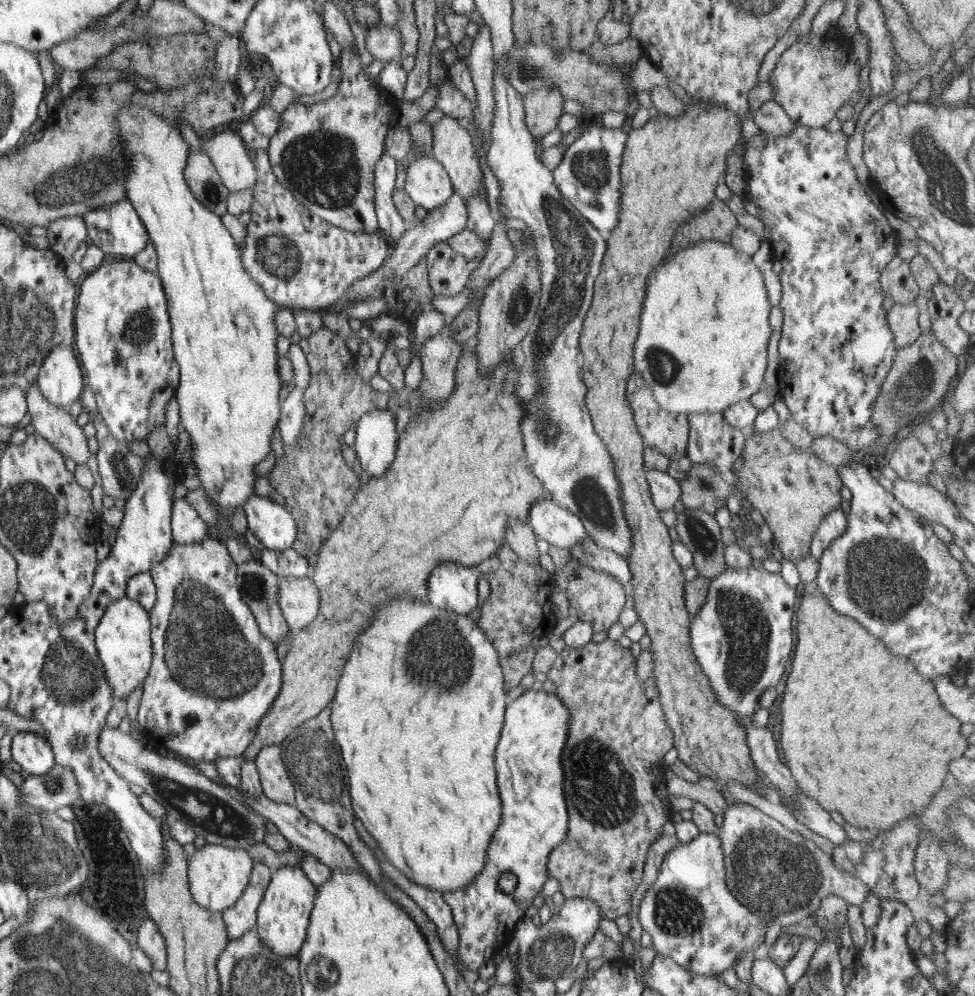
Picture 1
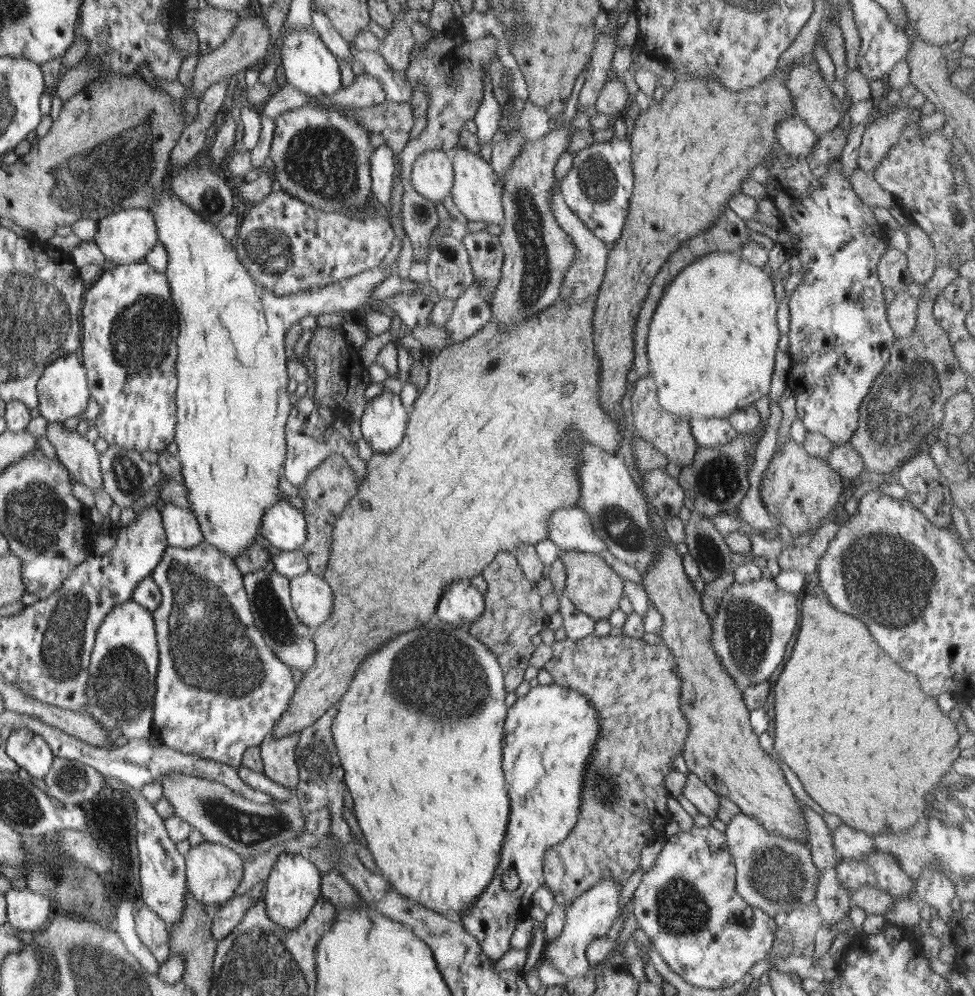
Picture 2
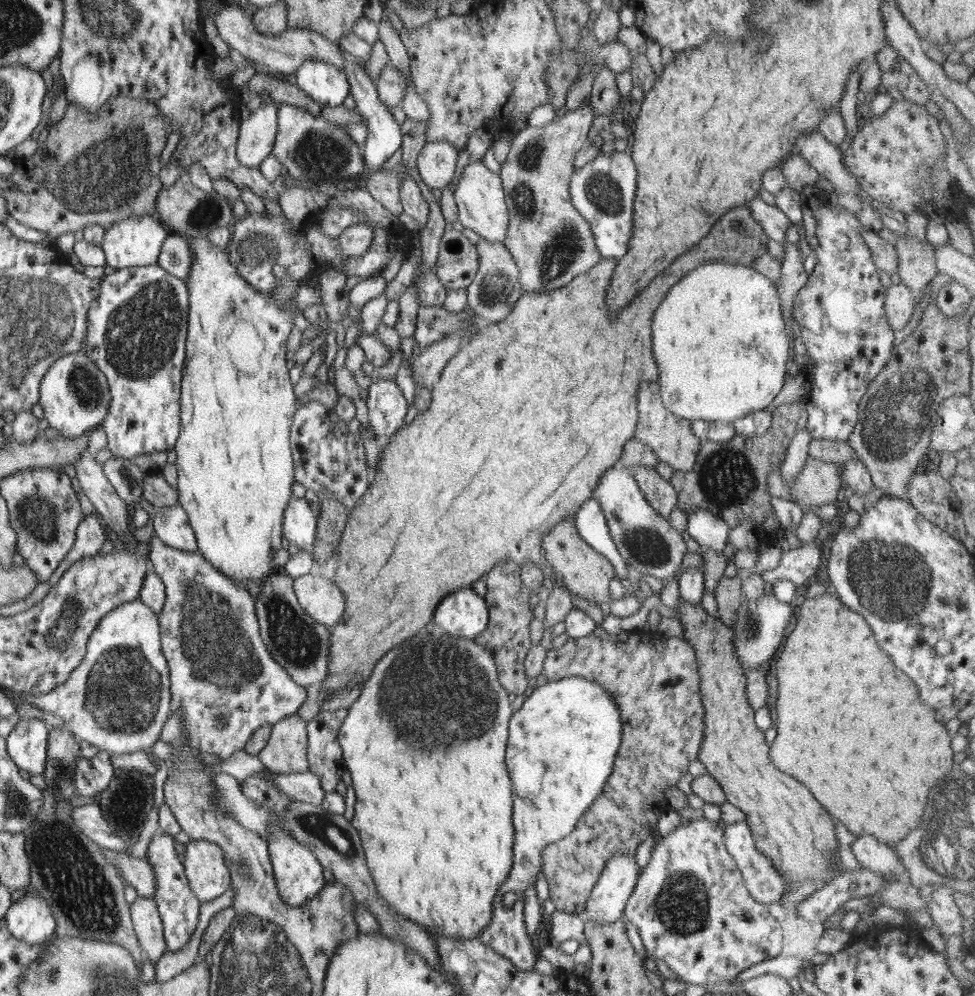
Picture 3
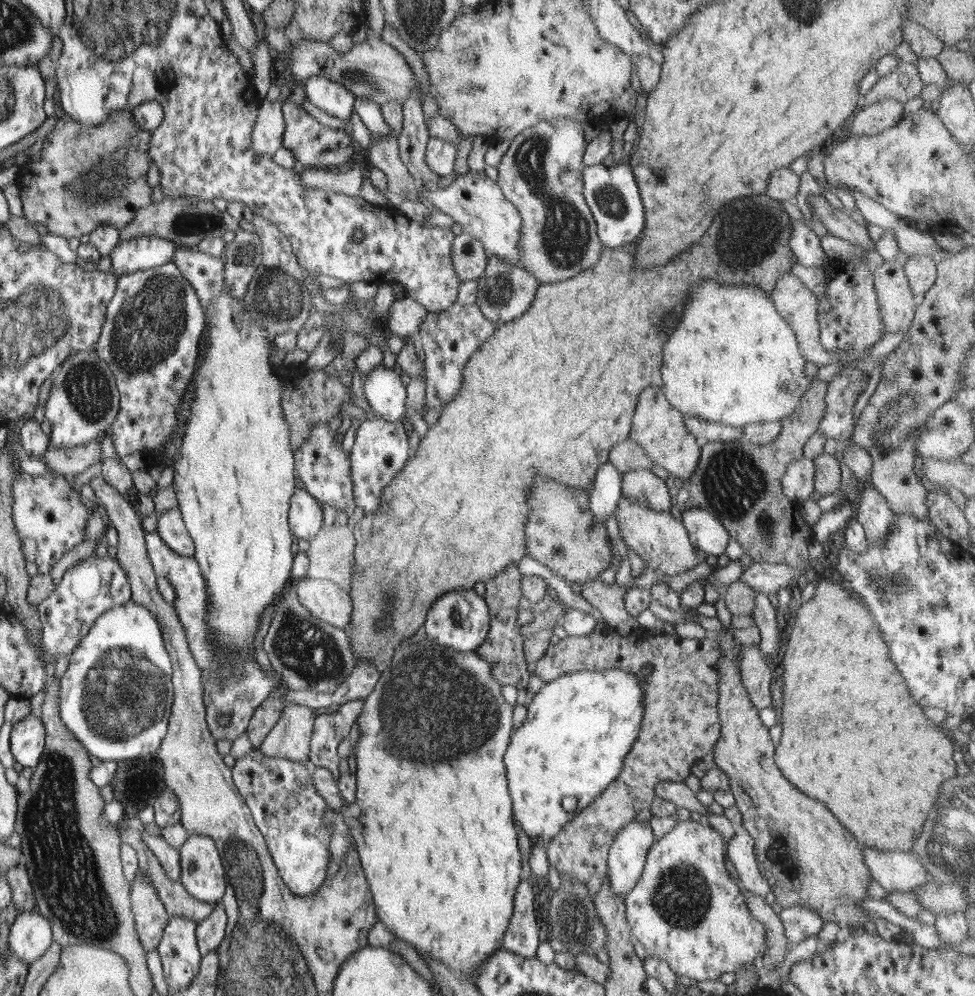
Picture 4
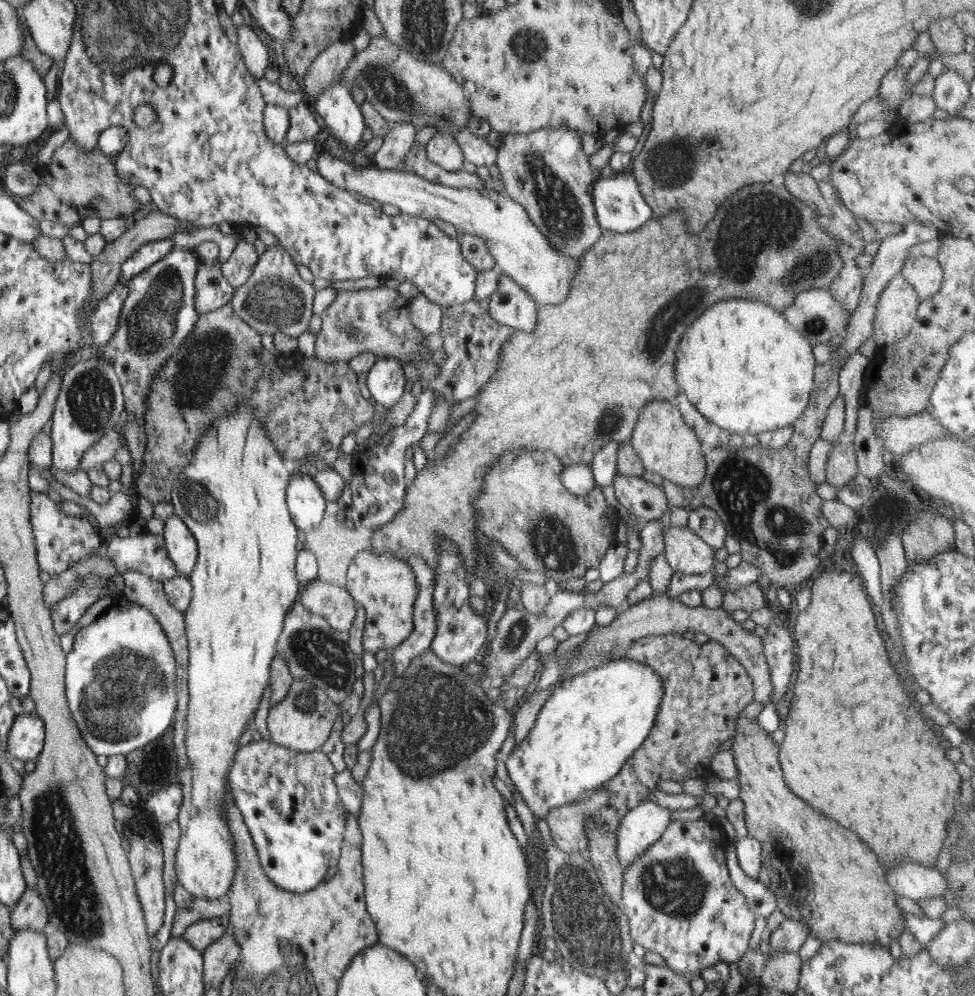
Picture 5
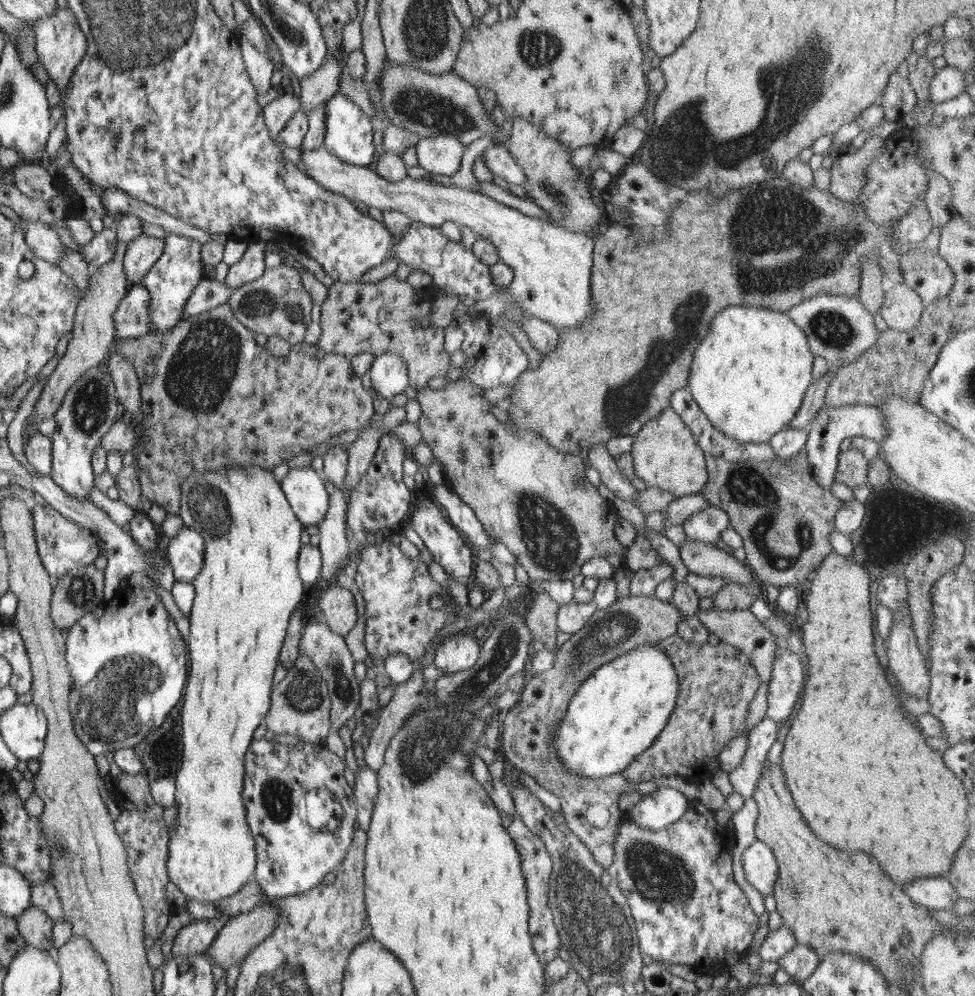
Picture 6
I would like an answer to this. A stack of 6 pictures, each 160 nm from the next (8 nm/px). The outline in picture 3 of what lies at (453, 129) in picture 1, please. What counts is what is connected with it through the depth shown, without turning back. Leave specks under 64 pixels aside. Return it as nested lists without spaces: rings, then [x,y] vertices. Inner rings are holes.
[[[465,161],[456,179],[453,198],[458,208],[458,219],[464,229],[474,231],[480,239],[503,243],[510,220],[508,220],[508,206],[504,200],[504,189],[500,176],[488,170],[482,161]]]

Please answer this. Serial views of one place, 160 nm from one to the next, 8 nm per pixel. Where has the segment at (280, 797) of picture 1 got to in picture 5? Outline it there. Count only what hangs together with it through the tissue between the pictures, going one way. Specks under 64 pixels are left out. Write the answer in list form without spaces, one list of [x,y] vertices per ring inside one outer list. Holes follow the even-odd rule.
[[[295,680],[288,690],[288,696],[270,708],[267,720],[268,732],[274,743],[295,751],[311,753],[320,750],[327,741],[334,721],[340,718],[341,714],[339,704],[326,696],[318,686]]]

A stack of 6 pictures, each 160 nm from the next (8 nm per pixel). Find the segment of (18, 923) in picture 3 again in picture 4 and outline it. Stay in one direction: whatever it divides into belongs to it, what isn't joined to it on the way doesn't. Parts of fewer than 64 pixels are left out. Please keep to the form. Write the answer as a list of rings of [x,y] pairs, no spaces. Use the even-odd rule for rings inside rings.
[[[37,910],[18,914],[8,937],[11,953],[30,965],[49,950],[53,941],[52,924]]]

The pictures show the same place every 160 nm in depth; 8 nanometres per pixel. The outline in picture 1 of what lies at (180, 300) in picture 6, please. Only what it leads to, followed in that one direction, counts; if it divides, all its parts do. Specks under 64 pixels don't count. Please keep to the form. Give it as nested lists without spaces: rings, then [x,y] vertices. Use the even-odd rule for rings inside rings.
[[[120,259],[100,265],[92,274],[82,277],[77,303],[77,345],[97,402],[99,415],[110,434],[130,443],[147,440],[155,426],[166,422],[166,406],[176,396],[179,366],[173,353],[172,320],[169,319],[168,295],[155,271],[147,271],[131,259]]]

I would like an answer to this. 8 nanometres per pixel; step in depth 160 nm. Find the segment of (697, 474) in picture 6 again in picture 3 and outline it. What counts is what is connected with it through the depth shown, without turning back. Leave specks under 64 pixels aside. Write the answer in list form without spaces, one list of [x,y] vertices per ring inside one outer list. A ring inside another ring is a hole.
[[[642,381],[637,392],[637,409],[639,421],[635,430],[635,437],[651,448],[660,461],[669,464],[673,470],[687,473],[692,470],[698,457],[702,440],[691,429],[691,421],[680,418],[663,405],[659,381]]]

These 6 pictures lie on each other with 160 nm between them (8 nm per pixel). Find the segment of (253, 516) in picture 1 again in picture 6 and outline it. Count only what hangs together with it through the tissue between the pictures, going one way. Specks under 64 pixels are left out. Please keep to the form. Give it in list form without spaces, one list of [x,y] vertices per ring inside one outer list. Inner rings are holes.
[[[311,465],[289,468],[280,484],[303,526],[318,526],[329,507],[329,494],[322,475]]]

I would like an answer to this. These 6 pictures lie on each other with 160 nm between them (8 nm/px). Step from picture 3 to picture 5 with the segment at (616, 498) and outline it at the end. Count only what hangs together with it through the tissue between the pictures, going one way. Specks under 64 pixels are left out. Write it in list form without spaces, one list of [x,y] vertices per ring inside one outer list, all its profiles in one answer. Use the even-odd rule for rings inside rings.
[[[667,526],[662,553],[674,572],[706,574],[714,570],[715,550],[688,527]]]

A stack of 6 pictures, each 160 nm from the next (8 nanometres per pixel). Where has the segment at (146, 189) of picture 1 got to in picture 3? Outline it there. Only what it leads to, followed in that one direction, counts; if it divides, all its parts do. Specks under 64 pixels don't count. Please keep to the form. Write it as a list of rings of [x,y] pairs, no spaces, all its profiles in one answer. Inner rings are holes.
[[[198,237],[198,239],[188,239],[188,238],[185,238],[185,239],[186,239],[186,244],[188,244],[188,246],[189,246],[189,247],[190,247],[190,252],[192,252],[192,258],[193,258],[193,263],[192,263],[192,266],[191,266],[191,271],[190,271],[190,274],[189,274],[189,278],[187,278],[187,280],[186,280],[186,282],[187,282],[187,285],[188,285],[188,294],[189,294],[189,301],[188,301],[188,334],[187,334],[187,341],[186,341],[186,358],[185,358],[185,365],[184,365],[184,366],[183,366],[183,369],[182,369],[182,380],[181,380],[181,393],[180,393],[180,406],[181,406],[181,429],[180,429],[180,434],[179,434],[179,437],[178,437],[178,438],[177,438],[177,442],[176,442],[176,445],[175,445],[175,451],[176,451],[176,456],[177,456],[177,457],[178,457],[178,458],[176,458],[176,464],[175,464],[175,467],[176,467],[176,470],[177,470],[177,485],[176,485],[176,489],[177,489],[177,493],[178,493],[178,500],[179,500],[179,504],[180,504],[180,505],[181,505],[181,507],[182,507],[182,508],[183,508],[183,509],[184,509],[184,510],[185,510],[185,511],[186,511],[186,514],[187,514],[187,515],[188,515],[188,520],[189,520],[189,523],[190,523],[190,526],[191,526],[191,527],[192,527],[192,530],[193,530],[193,531],[194,531],[194,534],[195,534],[195,537],[196,537],[196,540],[197,540],[197,548],[198,548],[198,550],[199,550],[199,551],[201,551],[201,553],[202,553],[202,556],[203,556],[203,557],[204,557],[204,558],[205,558],[205,559],[206,559],[206,560],[207,560],[207,561],[208,561],[208,562],[210,562],[210,564],[211,564],[211,565],[212,565],[212,566],[215,566],[215,568],[217,568],[217,569],[218,569],[218,570],[219,570],[219,571],[220,571],[220,572],[221,572],[221,573],[222,573],[222,574],[225,574],[225,575],[226,575],[226,576],[229,576],[229,577],[230,577],[230,578],[231,578],[231,580],[235,580],[235,582],[239,582],[239,584],[244,584],[244,585],[246,585],[246,589],[247,589],[247,590],[248,590],[248,588],[247,588],[247,584],[248,584],[248,583],[249,583],[249,580],[256,580],[256,581],[261,581],[261,582],[262,582],[262,581],[264,581],[264,580],[265,580],[265,579],[266,579],[266,578],[267,578],[267,577],[268,577],[268,576],[270,576],[270,575],[271,575],[271,574],[273,574],[273,573],[274,573],[274,568],[273,568],[273,556],[274,556],[274,553],[275,553],[275,552],[276,552],[276,551],[277,551],[277,550],[280,550],[280,549],[281,549],[281,548],[282,548],[282,537],[283,537],[283,532],[282,532],[282,527],[283,527],[283,520],[284,520],[284,511],[285,511],[285,508],[286,508],[286,507],[287,507],[287,506],[288,506],[288,503],[289,503],[289,500],[290,500],[290,499],[291,499],[291,498],[292,498],[292,484],[294,484],[294,482],[295,482],[295,470],[294,470],[294,465],[293,465],[293,458],[292,458],[292,451],[291,451],[291,448],[290,448],[290,447],[291,447],[291,444],[290,444],[290,441],[289,441],[289,438],[290,438],[290,433],[291,433],[291,426],[292,426],[292,423],[293,423],[293,416],[294,416],[294,413],[295,413],[295,412],[296,412],[296,411],[297,411],[297,407],[298,407],[298,406],[297,406],[297,405],[295,405],[295,404],[296,404],[296,399],[297,399],[297,397],[296,397],[296,395],[294,395],[294,391],[293,391],[293,385],[292,385],[292,382],[291,382],[291,381],[290,381],[290,375],[288,375],[288,371],[289,371],[289,369],[288,369],[288,368],[287,368],[287,367],[286,367],[286,361],[287,361],[287,360],[286,360],[286,355],[287,355],[287,352],[288,352],[288,351],[289,351],[289,350],[288,350],[288,348],[287,348],[287,338],[288,338],[288,335],[289,335],[289,334],[290,334],[290,331],[291,331],[291,330],[292,330],[292,328],[294,328],[294,322],[296,322],[296,316],[298,316],[298,314],[304,314],[304,310],[305,310],[305,309],[306,309],[306,308],[307,308],[307,307],[309,307],[309,306],[313,306],[313,305],[316,305],[316,306],[317,306],[317,307],[319,307],[319,306],[320,306],[320,304],[321,304],[321,303],[322,303],[322,302],[323,302],[323,301],[322,301],[322,300],[321,300],[321,291],[320,291],[320,287],[319,287],[319,288],[315,288],[315,287],[312,287],[312,285],[308,285],[308,284],[305,284],[305,283],[302,283],[302,284],[301,284],[301,285],[300,285],[300,287],[299,287],[299,289],[298,289],[298,292],[297,292],[297,293],[296,293],[296,294],[295,294],[295,298],[293,298],[293,300],[291,300],[291,301],[290,301],[290,303],[288,303],[288,305],[286,305],[286,307],[282,307],[282,305],[280,305],[280,307],[278,307],[278,305],[276,305],[276,301],[275,301],[275,300],[273,300],[273,298],[270,298],[270,297],[269,297],[269,295],[268,295],[268,294],[266,294],[266,293],[262,293],[262,292],[260,292],[260,291],[259,291],[259,290],[256,290],[256,289],[255,289],[255,288],[254,288],[254,287],[253,287],[253,286],[250,286],[250,285],[249,285],[249,284],[247,284],[247,282],[246,282],[246,281],[245,281],[245,280],[244,280],[244,279],[243,279],[243,278],[242,278],[242,277],[241,277],[241,276],[240,276],[240,275],[239,275],[239,274],[238,274],[238,271],[237,271],[237,270],[236,270],[236,269],[235,269],[235,266],[232,266],[232,263],[231,263],[231,262],[230,262],[230,259],[229,259],[229,258],[230,258],[230,255],[228,255],[228,252],[226,252],[226,251],[220,251],[220,249],[216,249],[216,247],[212,247],[212,245],[210,245],[210,241],[208,241],[208,238],[206,238],[206,237]]]

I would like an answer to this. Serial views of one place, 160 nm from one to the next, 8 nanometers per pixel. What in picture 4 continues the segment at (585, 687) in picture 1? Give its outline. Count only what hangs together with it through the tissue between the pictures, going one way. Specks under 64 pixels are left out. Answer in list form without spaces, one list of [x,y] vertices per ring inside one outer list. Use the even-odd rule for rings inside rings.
[[[607,624],[600,632],[584,636],[560,639],[555,646],[549,646],[537,666],[531,672],[540,677],[543,684],[553,682],[564,674],[581,670],[601,671],[618,669],[630,672],[640,678],[642,686],[642,725],[637,741],[625,756],[621,773],[596,800],[592,801],[579,814],[573,817],[558,831],[558,834],[545,844],[549,864],[554,866],[560,876],[568,875],[579,883],[586,883],[588,892],[596,896],[601,881],[607,876],[607,858],[609,848],[617,832],[630,821],[650,821],[653,813],[650,805],[655,797],[658,782],[670,781],[685,783],[691,775],[690,768],[695,762],[702,761],[706,754],[715,750],[720,738],[720,720],[718,718],[718,663],[722,659],[722,650],[714,640],[681,638],[676,633],[656,633],[645,628],[636,628],[626,636],[620,636]]]

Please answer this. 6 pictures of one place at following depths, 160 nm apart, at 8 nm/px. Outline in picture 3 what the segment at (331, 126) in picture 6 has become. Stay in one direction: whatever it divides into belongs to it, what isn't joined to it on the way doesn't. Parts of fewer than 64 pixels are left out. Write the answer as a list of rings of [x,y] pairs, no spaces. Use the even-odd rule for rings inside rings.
[[[317,58],[305,60],[294,73],[300,90],[320,104],[340,106],[350,92],[346,74]]]

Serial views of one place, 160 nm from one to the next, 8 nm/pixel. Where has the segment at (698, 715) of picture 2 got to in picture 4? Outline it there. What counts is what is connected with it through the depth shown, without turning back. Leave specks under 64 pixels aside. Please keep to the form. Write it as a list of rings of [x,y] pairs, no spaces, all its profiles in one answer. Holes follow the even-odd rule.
[[[728,633],[719,634],[722,659],[718,663],[718,718],[720,738],[714,752],[715,765],[728,776],[730,791],[735,805],[743,816],[743,826],[755,840],[755,855],[762,876],[768,881],[775,900],[783,908],[803,904],[820,914],[824,923],[837,922],[847,931],[853,924],[862,924],[871,931],[873,922],[860,903],[868,897],[868,882],[871,870],[863,859],[862,846],[851,832],[848,832],[832,814],[816,799],[806,796],[789,783],[774,760],[775,747],[769,729],[762,725],[759,711],[750,701],[740,675],[740,644]]]

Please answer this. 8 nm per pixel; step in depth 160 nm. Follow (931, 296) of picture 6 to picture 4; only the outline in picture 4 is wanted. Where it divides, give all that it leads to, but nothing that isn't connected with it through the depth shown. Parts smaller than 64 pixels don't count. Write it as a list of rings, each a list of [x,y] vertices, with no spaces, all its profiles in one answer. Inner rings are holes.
[[[911,255],[906,258],[904,274],[917,298],[921,298],[935,283],[937,279],[936,264],[936,260],[928,255]]]

